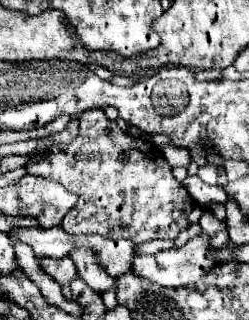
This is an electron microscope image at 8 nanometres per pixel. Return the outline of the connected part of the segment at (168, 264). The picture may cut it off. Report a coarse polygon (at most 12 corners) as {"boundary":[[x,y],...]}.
{"boundary":[[200,233],[178,249],[138,255],[142,279],[162,287],[196,283],[218,265]]}

